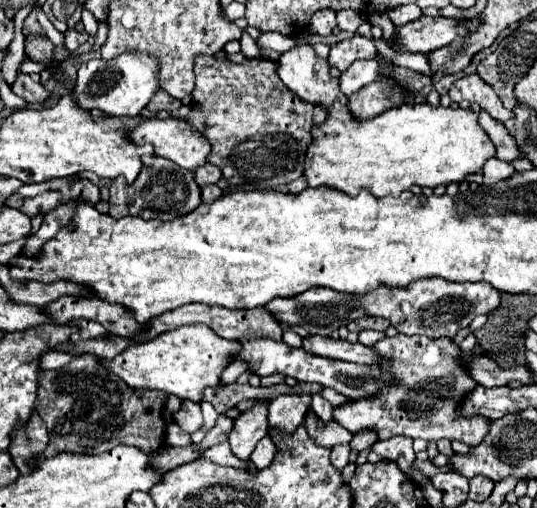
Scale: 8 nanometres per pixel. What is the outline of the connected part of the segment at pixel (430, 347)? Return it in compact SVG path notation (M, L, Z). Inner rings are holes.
M398 333L378 341L374 349L380 353L380 357L388 357L388 361L380 367L392 371L396 383L388 385L384 393L374 399L358 399L336 407L334 421L338 421L350 433L358 433L360 429L376 429L378 439L406 435L426 441L458 439L466 445L480 445L484 433L488 433L490 421L484 421L484 417L456 417L456 401L460 401L468 389L476 387L476 381L472 381L468 373L460 369L462 349L456 343L450 339L408 337Z

